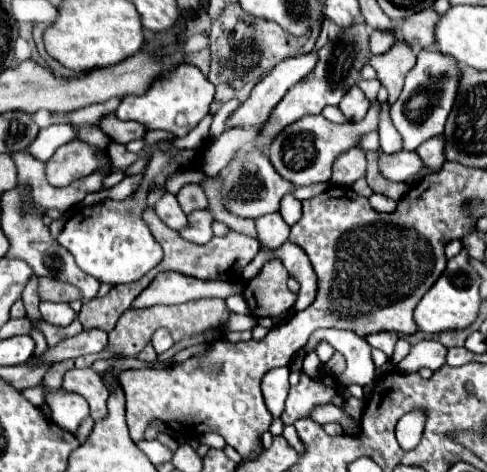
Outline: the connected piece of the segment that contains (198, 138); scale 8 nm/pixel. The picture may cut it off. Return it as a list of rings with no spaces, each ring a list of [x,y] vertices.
[[[208,114],[196,128],[192,128],[188,132],[186,138],[176,138],[172,144],[176,144],[178,148],[196,148],[198,144],[206,142],[208,138],[208,130],[210,130],[210,124],[212,124],[212,114]]]

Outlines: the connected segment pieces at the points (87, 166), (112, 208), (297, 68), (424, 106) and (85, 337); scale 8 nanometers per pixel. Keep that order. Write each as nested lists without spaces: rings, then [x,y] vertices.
[[[72,140],[60,146],[46,162],[46,178],[52,186],[68,186],[70,182],[80,180],[82,176],[90,176],[100,168],[112,172],[108,152],[84,140]]]
[[[156,152],[148,164],[148,174],[140,190],[130,200],[96,202],[96,206],[84,206],[70,216],[70,220],[64,224],[56,240],[60,240],[60,244],[66,250],[70,250],[70,254],[76,258],[76,264],[84,272],[92,274],[100,282],[128,284],[140,280],[146,272],[150,272],[154,266],[162,262],[162,246],[150,234],[148,226],[144,226],[146,222],[142,220],[142,210],[146,208],[146,194],[148,194],[146,188],[150,178],[156,172],[160,172],[166,164],[168,164],[168,154]]]
[[[310,52],[300,58],[286,58],[280,62],[274,72],[270,72],[262,82],[254,86],[252,96],[226,120],[226,128],[264,124],[274,106],[284,98],[286,90],[312,72],[316,58],[316,52]]]
[[[418,52],[416,66],[408,72],[400,98],[392,104],[392,122],[402,136],[404,150],[416,150],[422,142],[440,136],[452,110],[458,88],[458,64],[440,52]]]
[[[82,330],[80,334],[62,340],[60,344],[46,348],[44,354],[34,356],[32,360],[40,362],[40,364],[54,364],[60,360],[68,360],[68,358],[78,358],[78,356],[86,356],[86,354],[96,354],[100,350],[104,350],[104,346],[108,344],[108,334],[104,330]]]

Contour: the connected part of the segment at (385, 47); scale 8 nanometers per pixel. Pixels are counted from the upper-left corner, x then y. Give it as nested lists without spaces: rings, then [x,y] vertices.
[[[374,30],[370,34],[370,50],[372,50],[372,54],[384,54],[384,52],[390,50],[392,44],[394,44],[394,38],[390,34],[386,34],[386,32]]]

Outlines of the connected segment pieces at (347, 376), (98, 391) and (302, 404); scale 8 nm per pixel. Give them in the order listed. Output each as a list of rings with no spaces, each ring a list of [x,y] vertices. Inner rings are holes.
[[[334,328],[316,330],[308,338],[308,344],[304,346],[304,352],[306,354],[308,354],[308,350],[314,352],[320,342],[332,344],[332,348],[338,350],[346,358],[348,368],[342,374],[342,384],[344,386],[374,384],[376,368],[374,368],[374,362],[372,362],[372,356],[370,356],[370,346],[362,336],[354,334],[352,330],[334,330]]]
[[[88,368],[88,370],[68,370],[64,374],[64,390],[68,392],[76,392],[82,398],[86,398],[88,406],[90,406],[90,416],[94,420],[102,420],[106,418],[108,410],[106,410],[106,400],[108,400],[108,388],[102,382],[102,376]]]
[[[302,374],[300,384],[290,388],[290,394],[286,398],[286,408],[280,418],[284,424],[294,424],[298,418],[306,418],[316,406],[328,404],[336,394],[338,388],[332,376],[312,380],[306,374]]]

